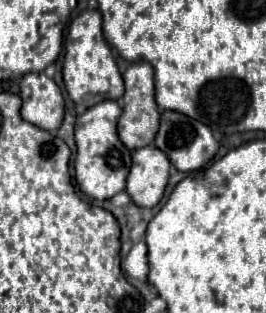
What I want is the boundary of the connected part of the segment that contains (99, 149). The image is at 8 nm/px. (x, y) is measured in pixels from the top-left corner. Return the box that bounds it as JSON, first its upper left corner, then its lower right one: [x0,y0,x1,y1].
[76,100,132,200]

